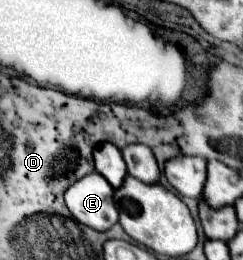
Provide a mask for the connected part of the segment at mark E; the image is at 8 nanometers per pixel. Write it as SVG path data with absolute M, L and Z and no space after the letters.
M97 172L75 182L65 192L65 202L81 224L101 232L119 220L119 212L113 204L113 186Z

